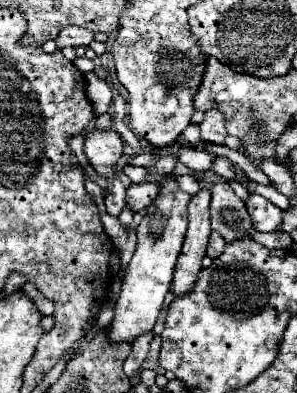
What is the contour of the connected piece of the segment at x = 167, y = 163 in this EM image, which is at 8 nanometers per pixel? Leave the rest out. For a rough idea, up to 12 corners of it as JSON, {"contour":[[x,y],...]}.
{"contour":[[176,156],[158,158],[158,174],[170,176]]}

